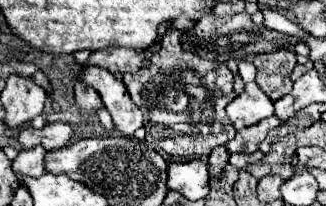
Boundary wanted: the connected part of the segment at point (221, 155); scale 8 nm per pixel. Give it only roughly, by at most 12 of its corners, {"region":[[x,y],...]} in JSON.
{"region":[[217,146],[209,154],[209,174],[227,166],[229,150]]}

